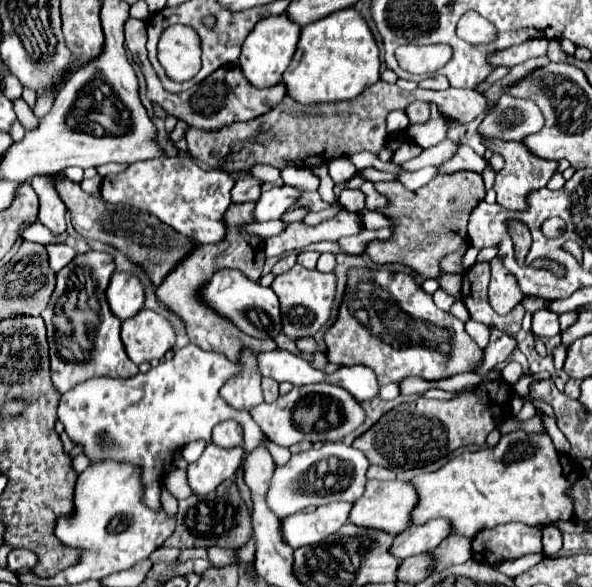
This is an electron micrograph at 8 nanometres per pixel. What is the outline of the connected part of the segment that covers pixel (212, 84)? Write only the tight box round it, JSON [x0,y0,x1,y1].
[126,18,286,130]

